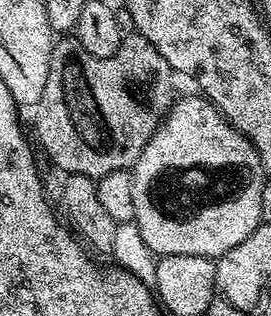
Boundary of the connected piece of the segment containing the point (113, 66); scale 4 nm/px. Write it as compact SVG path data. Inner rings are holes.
M124 35L117 54L109 54L109 58L97 58L89 54L89 50L85 50L77 39L56 39L51 46L49 78L45 78L45 90L41 90L41 98L33 105L34 139L37 144L39 139L44 154L63 174L76 172L98 178L113 170L134 169L149 138L153 138L171 108L171 79L173 73L169 62L161 58L159 51L144 36Z

